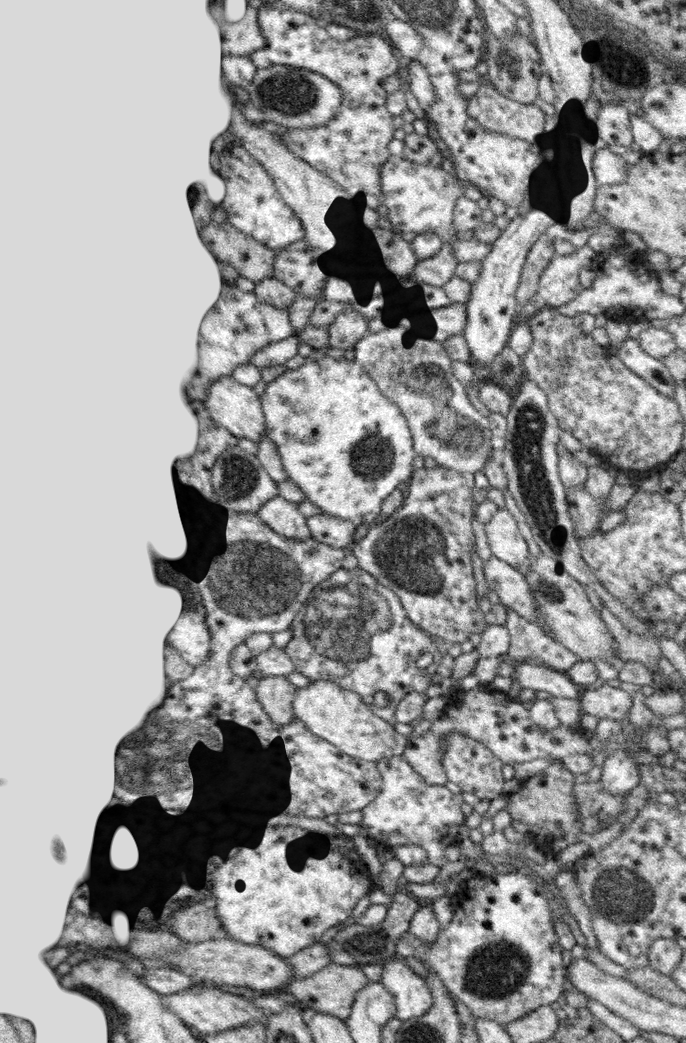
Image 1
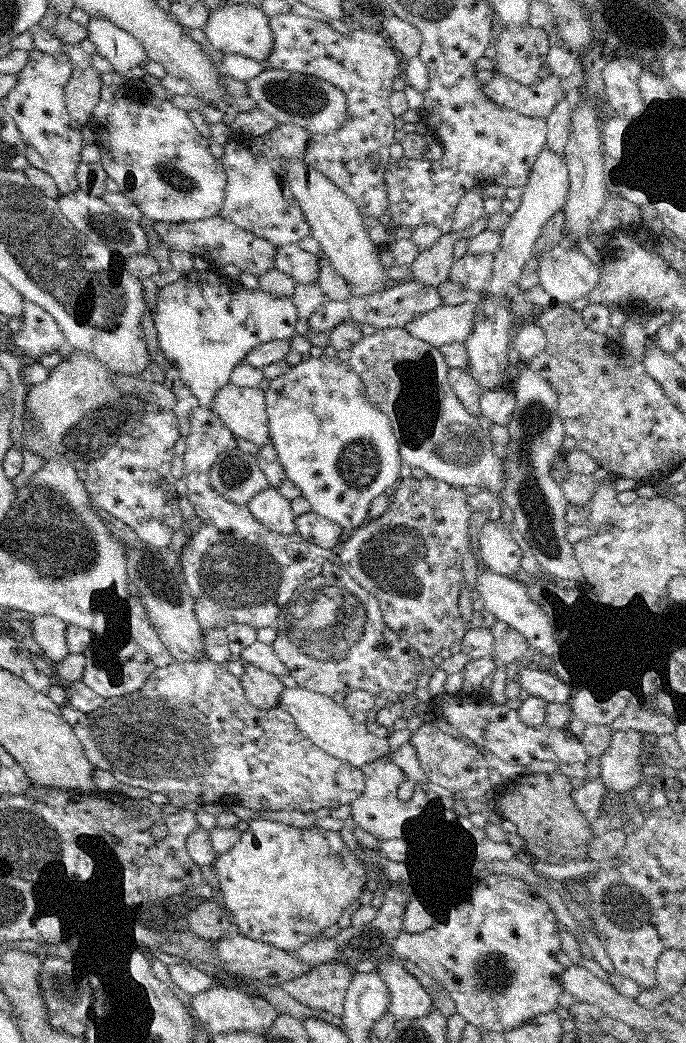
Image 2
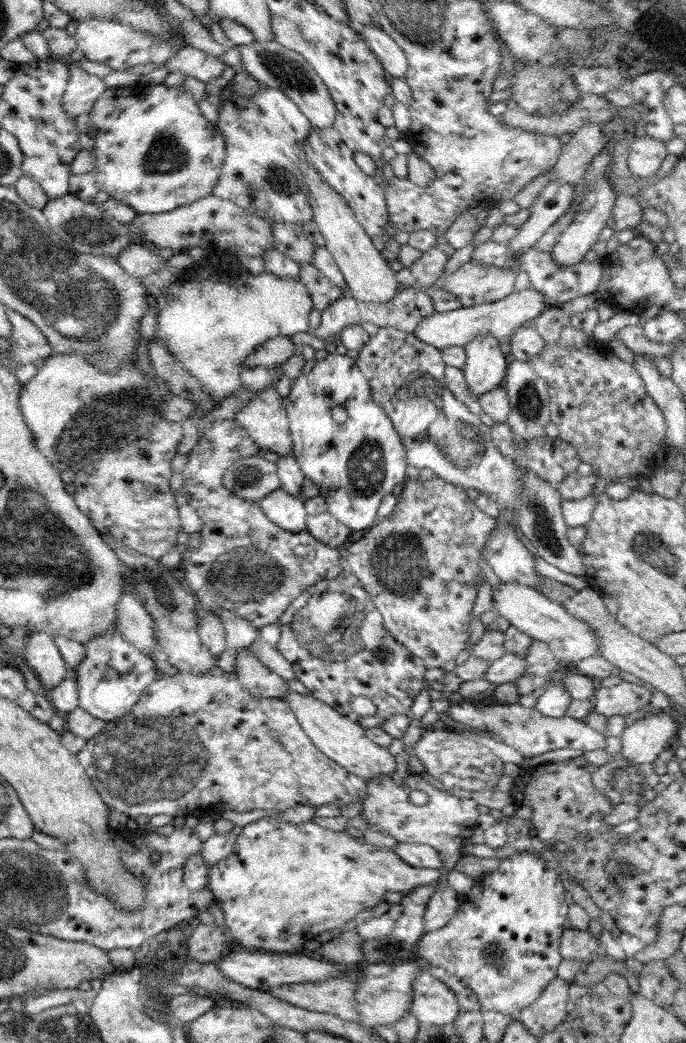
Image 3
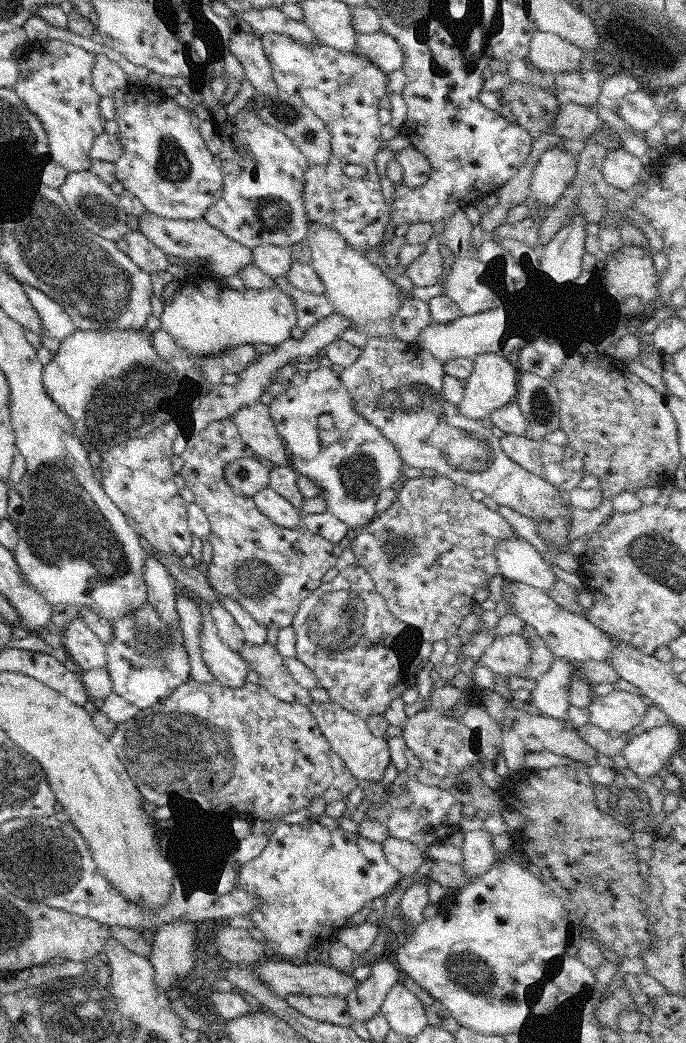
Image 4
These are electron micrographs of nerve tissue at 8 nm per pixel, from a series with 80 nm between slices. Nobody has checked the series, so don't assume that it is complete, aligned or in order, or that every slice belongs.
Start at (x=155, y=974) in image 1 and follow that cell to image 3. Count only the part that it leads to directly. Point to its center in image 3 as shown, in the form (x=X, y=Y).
(x=186, y=1008)

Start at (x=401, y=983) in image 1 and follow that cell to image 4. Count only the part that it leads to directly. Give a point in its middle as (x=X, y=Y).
(x=403, y=1010)

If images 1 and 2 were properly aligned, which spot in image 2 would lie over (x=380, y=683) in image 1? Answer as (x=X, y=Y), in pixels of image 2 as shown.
(x=358, y=685)

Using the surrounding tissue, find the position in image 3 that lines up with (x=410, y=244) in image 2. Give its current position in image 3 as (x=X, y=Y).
(x=405, y=253)

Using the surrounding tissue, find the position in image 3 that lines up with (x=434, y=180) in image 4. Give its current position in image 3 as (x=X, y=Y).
(x=440, y=187)

